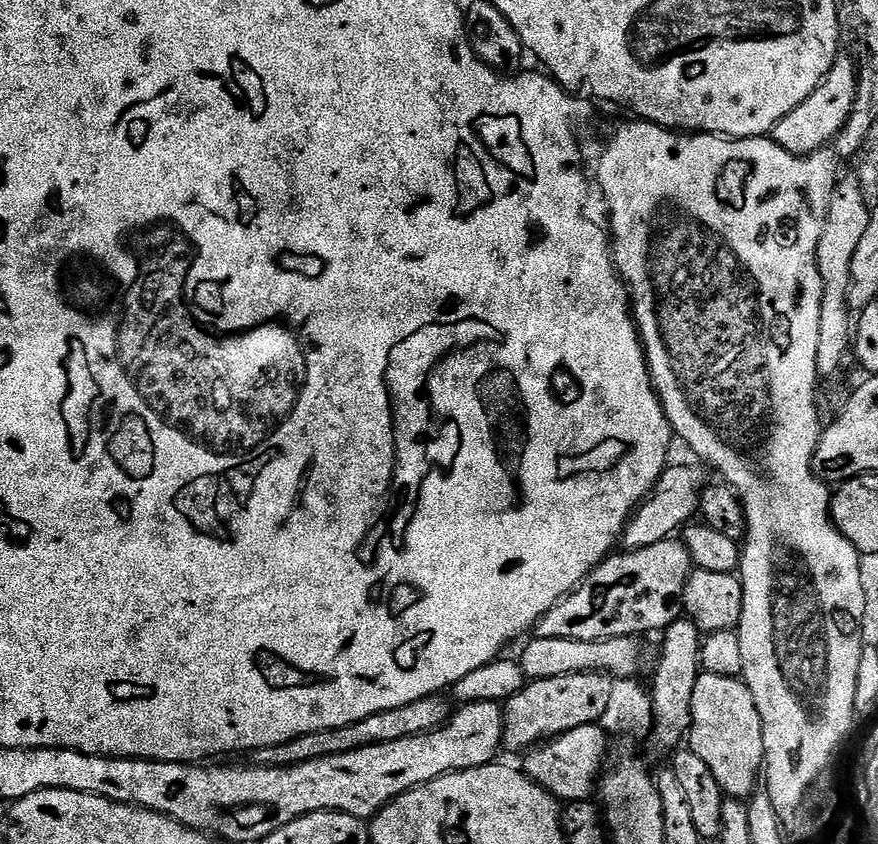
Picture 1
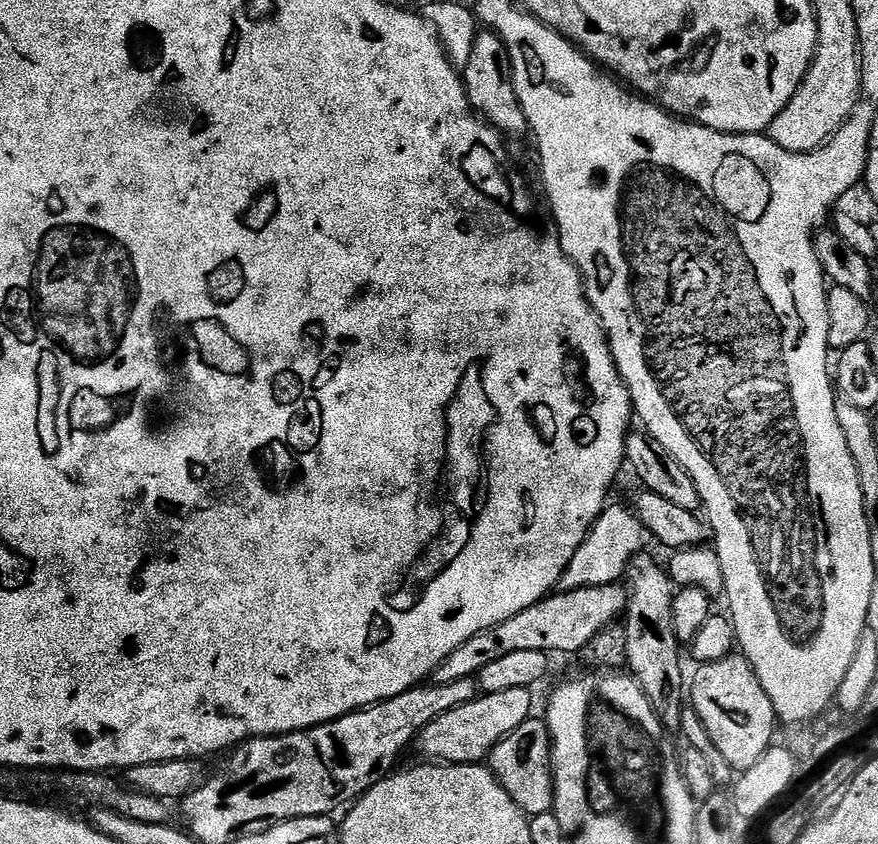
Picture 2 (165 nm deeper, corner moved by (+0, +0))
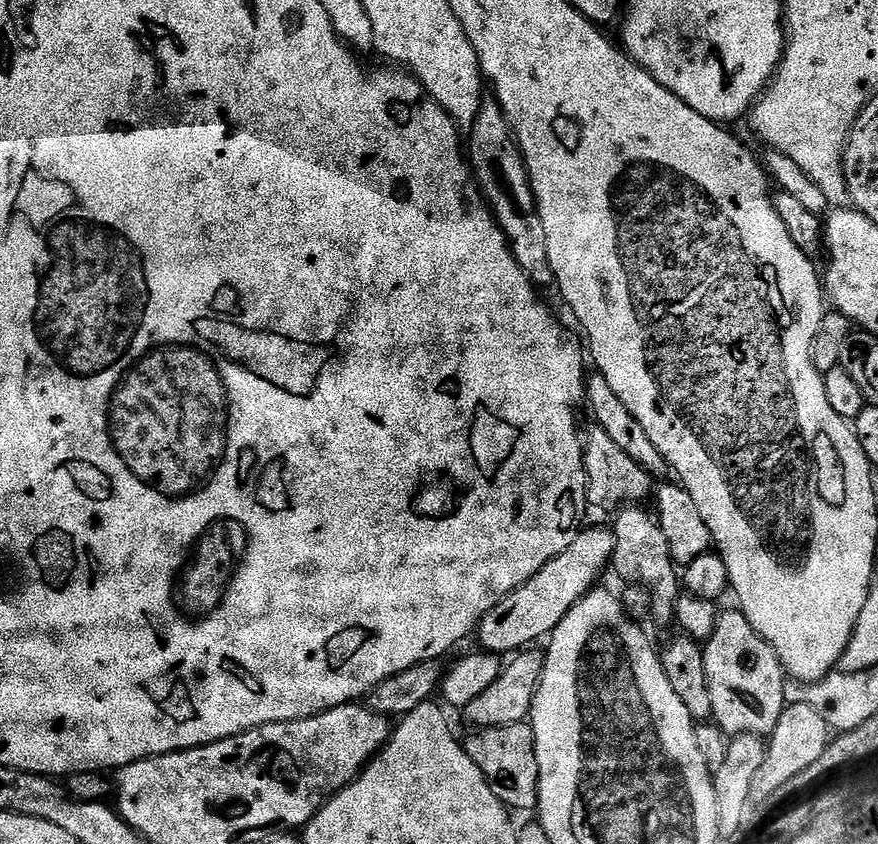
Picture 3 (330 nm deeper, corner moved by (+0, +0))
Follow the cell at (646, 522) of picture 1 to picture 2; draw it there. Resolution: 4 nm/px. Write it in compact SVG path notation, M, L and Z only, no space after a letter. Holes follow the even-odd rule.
M615 502L609 503L588 531L582 546L578 546L570 566L564 571L563 583L569 589L617 583L627 573L630 561L645 551L644 540L646 541L644 524L636 517L635 511Z

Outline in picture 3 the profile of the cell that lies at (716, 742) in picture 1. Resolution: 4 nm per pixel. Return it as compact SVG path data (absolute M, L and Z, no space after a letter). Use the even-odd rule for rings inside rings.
M739 610L721 611L717 615L712 637L703 645L702 649L706 678L709 682L710 700L713 703L711 719L718 725L720 731L729 737L741 736L742 734L771 737L772 732L778 726L780 715L783 714L786 707L783 698L786 673L775 650L756 633L754 626L750 626L744 613Z

